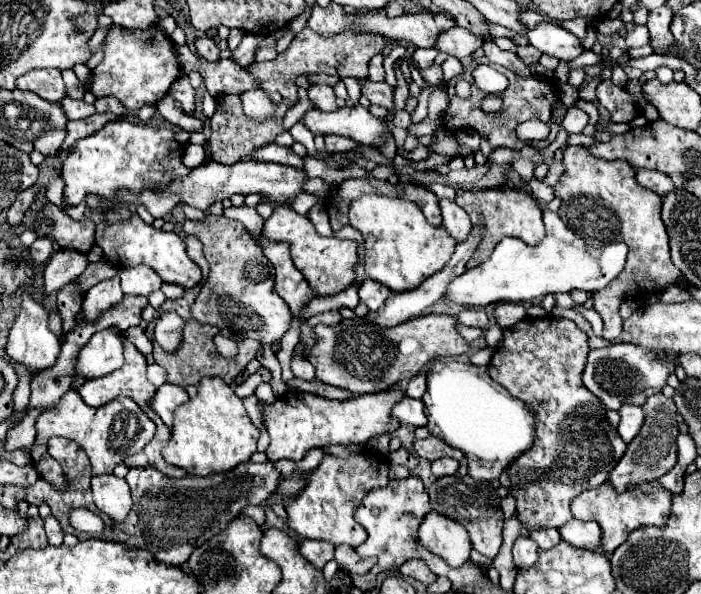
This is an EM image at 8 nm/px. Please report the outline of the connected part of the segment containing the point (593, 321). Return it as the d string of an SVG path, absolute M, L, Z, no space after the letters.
M579 305L573 308L573 310L581 313L588 320L597 336L602 336L604 328L603 321L601 316L594 309L585 309L583 306Z

